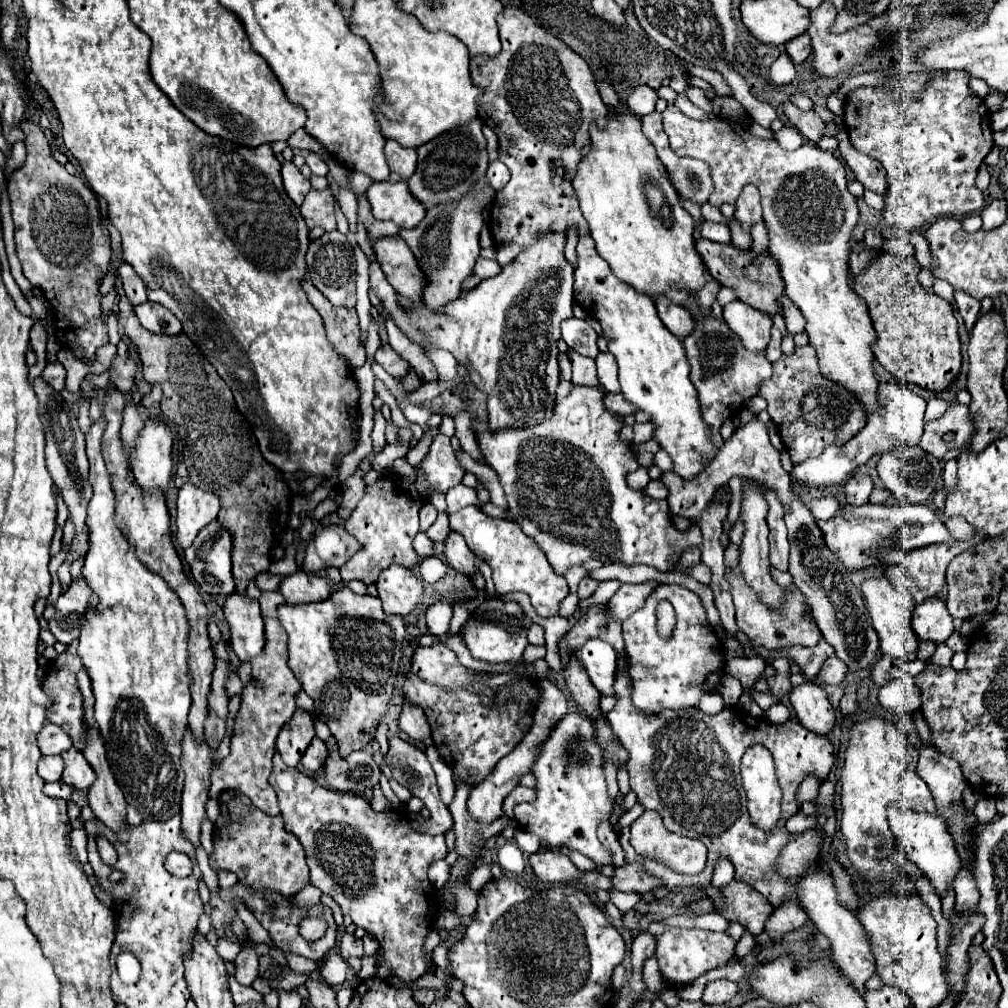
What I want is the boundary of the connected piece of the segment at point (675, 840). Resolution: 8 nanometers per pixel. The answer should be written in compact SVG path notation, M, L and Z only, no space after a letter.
M646 809L634 823L632 823L632 837L630 837L630 843L632 847L644 855L644 857L652 857L652 859L660 859L664 861L666 865L672 867L672 871L676 873L688 873L688 875L694 875L694 873L700 873L706 865L706 845L698 839L690 839L690 837L682 837L682 835L676 835L676 833L670 833L660 815L656 811L650 811Z

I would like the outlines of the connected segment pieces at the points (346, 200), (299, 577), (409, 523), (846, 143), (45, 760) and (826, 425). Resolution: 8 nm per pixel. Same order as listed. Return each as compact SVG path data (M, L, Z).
M340 187L340 191L338 191L338 203L340 203L340 211L346 215L346 219L350 223L348 237L352 237L354 231L356 231L356 223L358 223L358 219L356 219L356 195L350 189Z
M296 571L294 575L286 575L280 583L280 593L284 595L288 605L298 605L298 603L314 603L314 601L324 601L332 595L332 585L328 579Z
M438 433L430 445L428 455L416 467L416 473L410 477L396 475L396 473L384 473L374 485L366 487L364 497L352 511L352 515L346 519L344 529L358 539L362 545L360 551L340 567L342 581L348 583L352 579L358 579L366 585L374 583L390 565L402 565L412 569L420 563L420 557L412 549L412 539L416 537L418 529L418 511L428 501L433 492L446 494L448 489L458 485L464 477L464 467L456 459L456 453L450 447L450 437Z
M844 129L838 131L836 139L840 141L840 147L838 147L840 155L852 167L852 171L856 173L856 179L864 185L864 189L870 189L878 195L886 195L886 171L884 171L884 167L878 161L874 161L872 157L866 157L860 151L856 151Z
M48 755L48 757L42 757L38 761L38 775L48 783L48 781L58 781L62 777L62 759L58 755Z
M810 345L798 347L790 357L780 357L774 363L774 377L762 383L760 395L768 401L770 419L778 425L778 433L794 465L818 457L828 445L842 447L866 423L866 413L858 399L820 375L816 353Z

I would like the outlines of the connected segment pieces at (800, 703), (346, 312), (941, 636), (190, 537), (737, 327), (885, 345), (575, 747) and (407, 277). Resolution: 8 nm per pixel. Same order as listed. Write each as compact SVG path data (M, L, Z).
M802 683L790 691L790 703L802 727L816 735L828 735L834 729L836 713L826 691L818 683Z
M302 279L300 285L306 291L312 305L322 315L328 339L342 355L342 359L350 363L352 369L362 367L366 363L366 351L364 347L360 347L360 341L354 339L354 309L334 307L308 279Z
M938 597L926 599L914 609L912 629L920 641L932 641L932 643L944 643L952 631L952 617L948 615L946 603Z
M186 483L178 491L178 515L176 515L176 541L182 549L190 547L198 531L204 529L218 515L218 499L192 483Z
M732 301L724 307L728 327L738 335L742 345L752 353L764 353L770 341L772 319L742 301Z
M886 251L876 253L868 261L868 265L862 269L860 275L852 277L852 289L866 301L870 307L870 319L874 323L874 329L878 333L878 343L874 345L874 355L878 363L892 373L902 383L914 383L918 387L924 387L928 391L940 393L954 385L960 367L962 367L962 353L960 353L960 341L958 341L958 327L952 313L952 307L938 295L926 293L918 283L918 271L920 265L914 257L898 257Z
M568 713L546 739L532 771L536 775L538 797L534 803L514 807L514 819L522 831L536 833L542 847L568 847L590 857L598 865L612 865L612 855L596 837L600 819L612 813L606 791L602 751L596 745L592 723L584 713Z
M392 235L374 241L372 247L376 251L378 263L382 265L382 271L398 295L410 299L412 303L420 303L426 277L418 261L412 261L412 251L408 251L408 245L398 235Z

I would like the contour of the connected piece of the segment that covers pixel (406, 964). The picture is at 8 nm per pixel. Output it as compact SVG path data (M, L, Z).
M278 753L274 755L270 785L278 795L286 829L294 833L296 839L306 849L310 883L318 887L322 893L334 897L334 901L342 907L342 913L350 915L356 927L364 927L370 935L374 935L380 947L384 949L384 959L376 975L380 979L386 979L388 973L392 973L404 983L418 981L426 971L422 943L430 931L432 921L436 921L440 909L440 895L428 881L428 867L436 859L446 857L448 849L444 843L444 835L418 833L410 827L410 819L400 811L392 809L392 811L376 813L362 797L352 797L346 793L326 789L320 783L316 783L312 777L300 773L294 767L284 765Z

